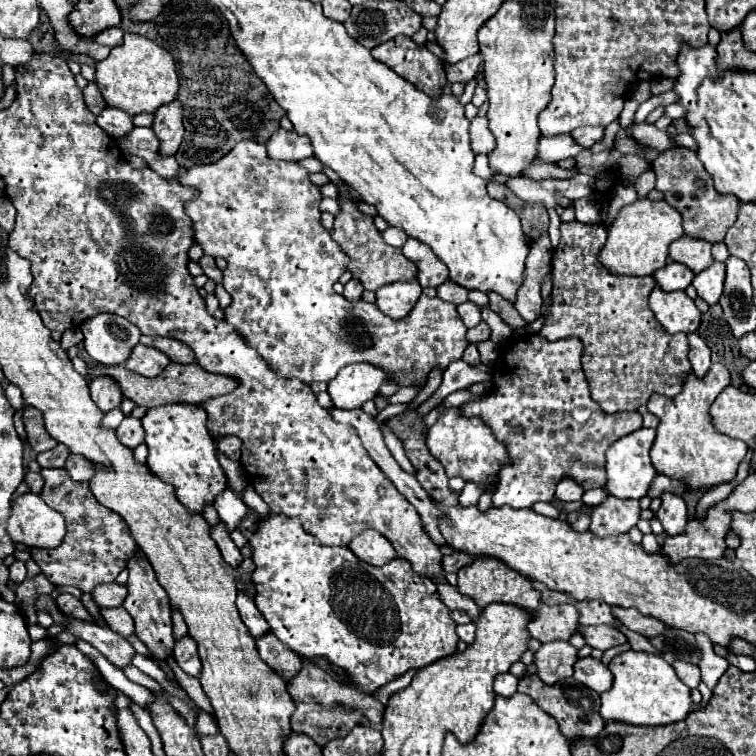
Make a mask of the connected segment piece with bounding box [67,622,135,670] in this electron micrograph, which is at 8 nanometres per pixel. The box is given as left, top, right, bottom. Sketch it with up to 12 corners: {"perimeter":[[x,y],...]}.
{"perimeter":[[73,622],[67,632],[95,646],[119,670],[135,648],[97,624]]}

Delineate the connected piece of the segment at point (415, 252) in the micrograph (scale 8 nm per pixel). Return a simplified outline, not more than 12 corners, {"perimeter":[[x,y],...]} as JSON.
{"perimeter":[[405,242],[403,254],[419,270],[421,286],[441,286],[449,278],[429,246]]}

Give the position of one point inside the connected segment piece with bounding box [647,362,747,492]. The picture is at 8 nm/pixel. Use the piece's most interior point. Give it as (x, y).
(687, 448)

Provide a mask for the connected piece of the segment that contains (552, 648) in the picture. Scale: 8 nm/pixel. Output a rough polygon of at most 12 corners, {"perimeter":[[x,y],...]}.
{"perimeter":[[547,642],[533,654],[537,676],[553,686],[573,674],[577,650]]}

